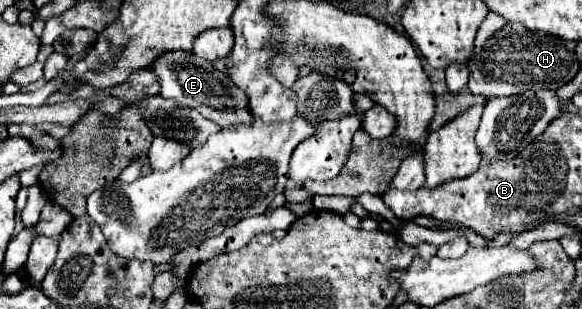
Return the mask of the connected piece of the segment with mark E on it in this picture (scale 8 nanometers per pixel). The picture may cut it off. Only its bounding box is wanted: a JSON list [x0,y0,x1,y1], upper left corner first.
[151,50,253,128]

